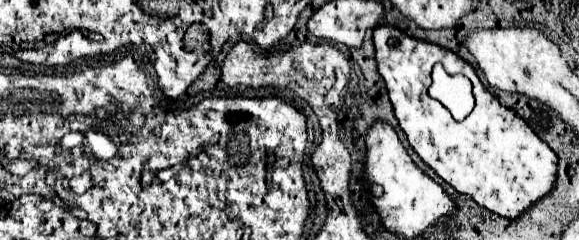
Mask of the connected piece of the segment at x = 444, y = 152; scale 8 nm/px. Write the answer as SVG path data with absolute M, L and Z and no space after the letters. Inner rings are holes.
M378 25L372 37L378 73L386 83L400 129L406 133L410 147L430 169L436 171L442 181L506 219L520 217L538 199L552 191L558 165L556 153L544 145L542 139L538 139L528 123L512 115L508 107L496 101L496 97L480 83L478 75L464 59L444 47L412 39L404 31L390 25ZM436 63L444 63L450 75L466 75L474 85L476 107L460 123L450 117L446 107L428 97L430 71Z

